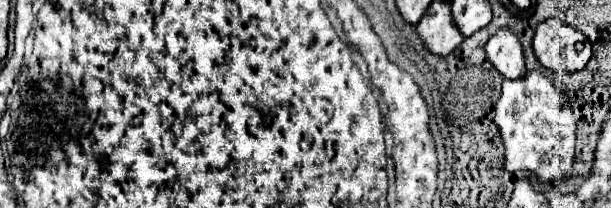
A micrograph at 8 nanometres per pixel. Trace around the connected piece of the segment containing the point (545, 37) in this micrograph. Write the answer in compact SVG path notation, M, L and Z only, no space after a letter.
M546 19L536 27L532 49L536 61L556 73L580 71L592 57L590 41L574 27L556 19Z

